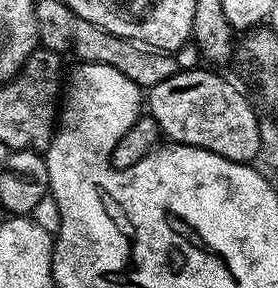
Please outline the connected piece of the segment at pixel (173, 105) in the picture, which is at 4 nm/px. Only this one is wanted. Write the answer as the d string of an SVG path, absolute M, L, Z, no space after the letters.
M195 68L192 72L174 72L165 82L157 82L146 93L146 111L159 124L159 131L168 141L188 144L221 154L233 162L251 164L259 155L261 134L260 117L255 116L251 104L226 80L218 76L218 71L202 72Z

